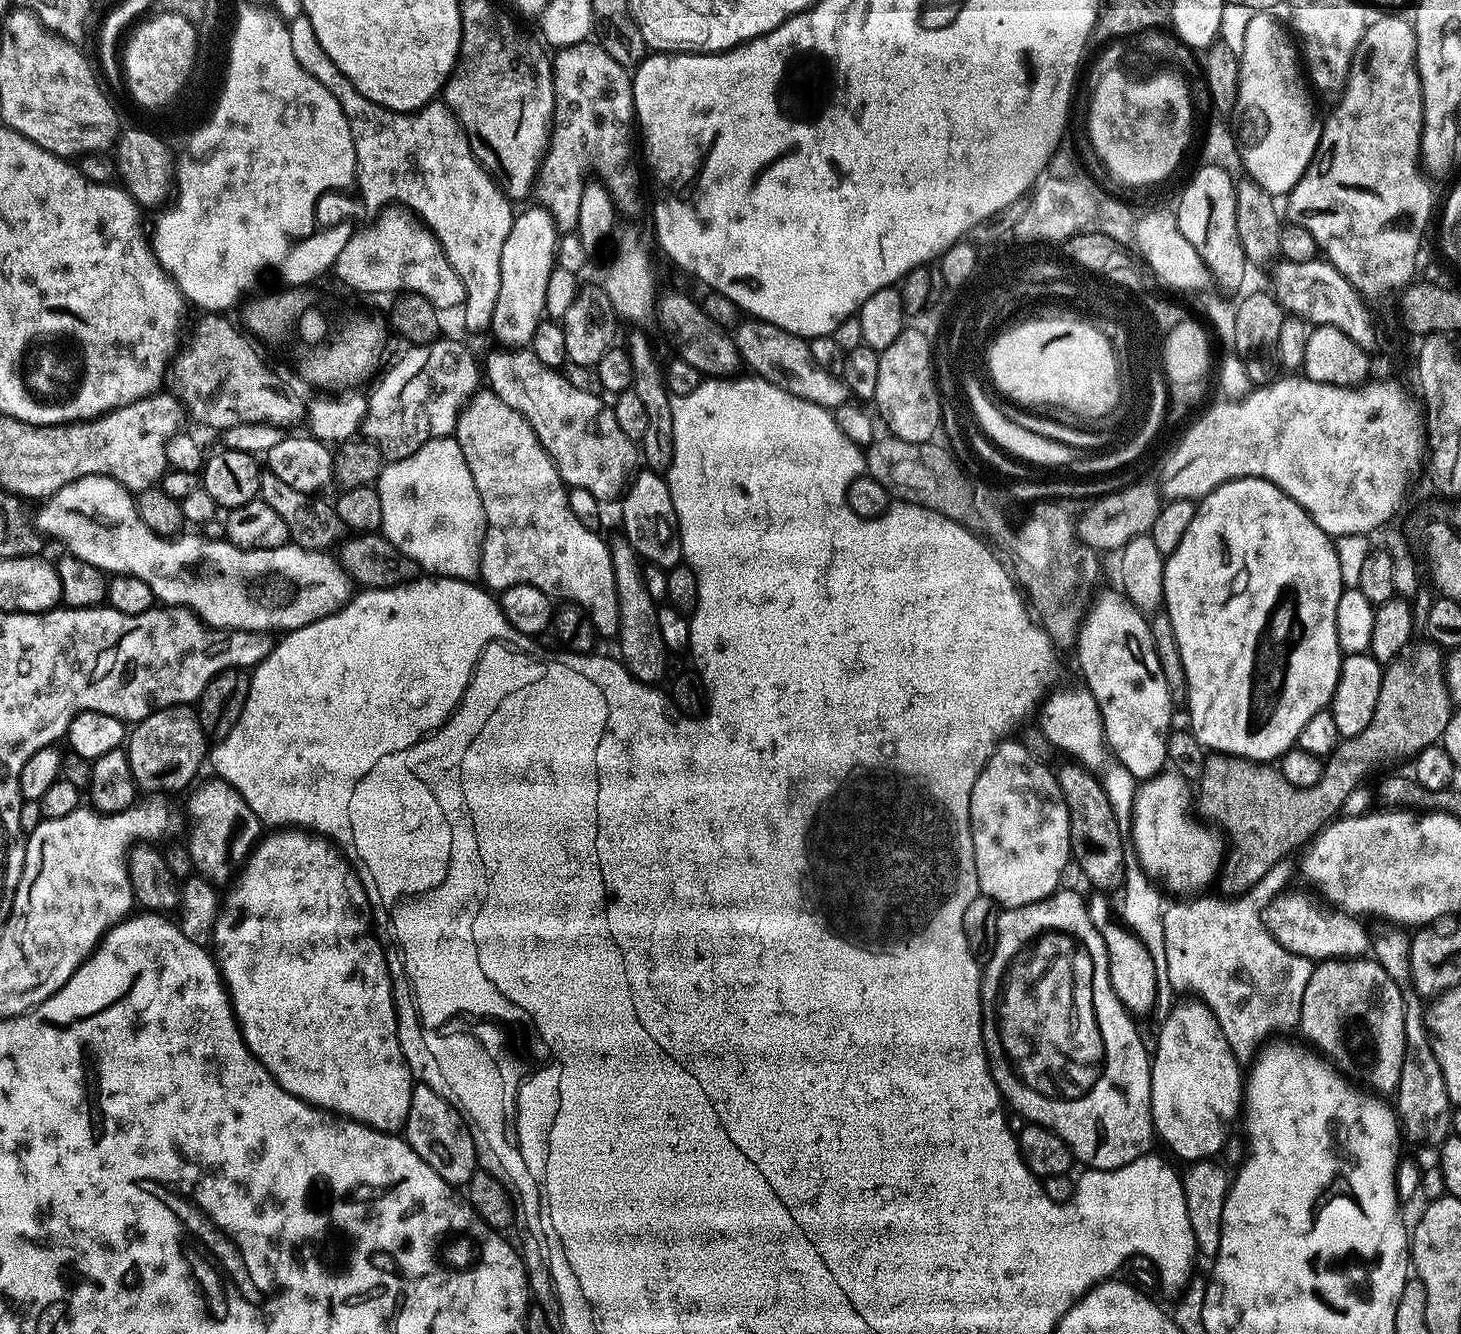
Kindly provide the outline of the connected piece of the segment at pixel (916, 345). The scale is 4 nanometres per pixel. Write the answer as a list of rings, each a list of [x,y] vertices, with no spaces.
[[[905,327],[904,331],[880,353],[878,362],[878,390],[874,407],[880,411],[891,435],[902,442],[926,444],[931,441],[929,432],[936,424],[936,397],[933,395],[928,367],[932,364],[932,343],[918,329]]]

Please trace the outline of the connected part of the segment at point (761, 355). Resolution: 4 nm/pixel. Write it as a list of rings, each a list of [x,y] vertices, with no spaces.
[[[744,318],[734,329],[734,339],[740,359],[749,373],[774,382],[787,392],[829,410],[842,406],[849,399],[850,393],[843,379],[822,370],[822,366],[814,362],[805,337],[790,334],[782,330],[782,326],[774,326],[765,320]]]

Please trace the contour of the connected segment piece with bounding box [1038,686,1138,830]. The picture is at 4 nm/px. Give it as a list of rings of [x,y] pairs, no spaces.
[[[1083,686],[1077,688],[1057,687],[1049,691],[1038,709],[1039,729],[1044,732],[1045,738],[1053,749],[1061,748],[1069,752],[1075,763],[1088,769],[1100,780],[1102,790],[1106,790],[1106,798],[1110,798],[1110,810],[1114,810],[1114,818],[1120,829],[1124,830],[1131,825],[1134,798],[1138,781],[1112,755],[1108,741],[1104,739],[1104,723],[1102,714],[1098,710],[1098,702],[1094,702],[1094,694]]]

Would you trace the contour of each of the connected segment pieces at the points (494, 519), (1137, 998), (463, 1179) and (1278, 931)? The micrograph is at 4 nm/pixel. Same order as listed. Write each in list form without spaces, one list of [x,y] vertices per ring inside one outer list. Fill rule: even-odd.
[[[481,390],[460,412],[454,435],[458,446],[462,446],[462,458],[466,458],[470,474],[474,474],[474,486],[478,486],[486,514],[479,575],[483,587],[499,594],[510,586],[529,584],[557,601],[576,604],[587,612],[601,637],[615,637],[620,631],[620,619],[609,541],[604,541],[596,528],[588,528],[578,518],[574,518],[568,501],[568,488],[555,462],[540,445],[530,422],[526,422],[518,410],[506,406],[498,394]]]
[[[1100,890],[1093,891],[1087,897],[1086,903],[1090,922],[1102,934],[1102,942],[1106,946],[1106,958],[1108,959],[1108,969],[1110,970],[1110,986],[1114,986],[1114,994],[1122,1002],[1122,1006],[1127,1008],[1128,1013],[1134,1018],[1148,1016],[1152,1012],[1152,1007],[1156,1004],[1156,983],[1158,977],[1154,970],[1154,958],[1143,946],[1135,933],[1129,930],[1119,919],[1112,920],[1114,916],[1114,904],[1107,900],[1105,893]]]
[[[413,1083],[410,1094],[410,1114],[406,1118],[402,1135],[408,1144],[434,1174],[442,1174],[447,1184],[467,1185],[470,1177],[478,1170],[476,1164],[476,1140],[473,1129],[463,1112],[448,1096],[430,1090],[430,1086]]]
[[[1281,890],[1264,911],[1264,921],[1274,938],[1286,950],[1307,960],[1338,960],[1341,958],[1364,958],[1373,947],[1373,937],[1364,929],[1365,921],[1345,912],[1338,912],[1321,902],[1311,891],[1292,892]]]

